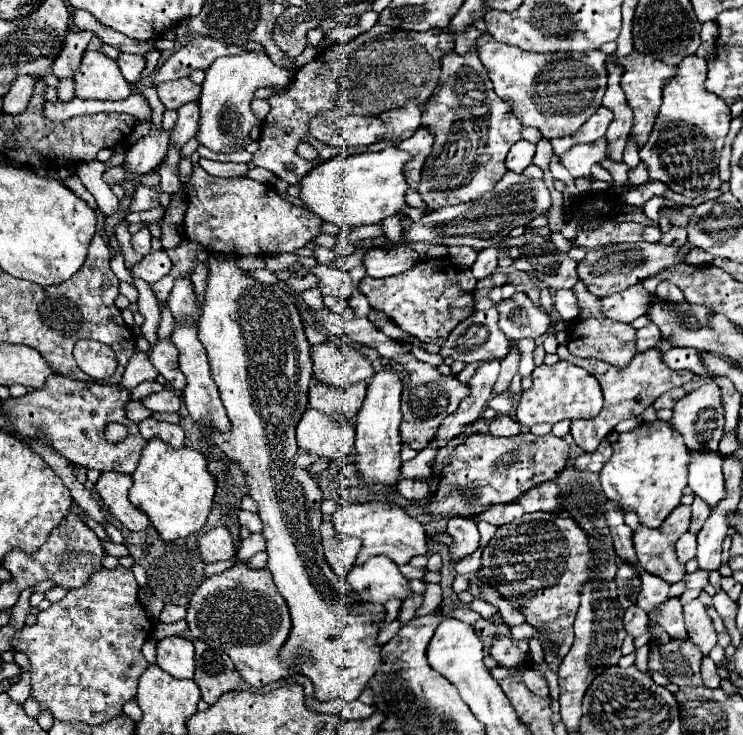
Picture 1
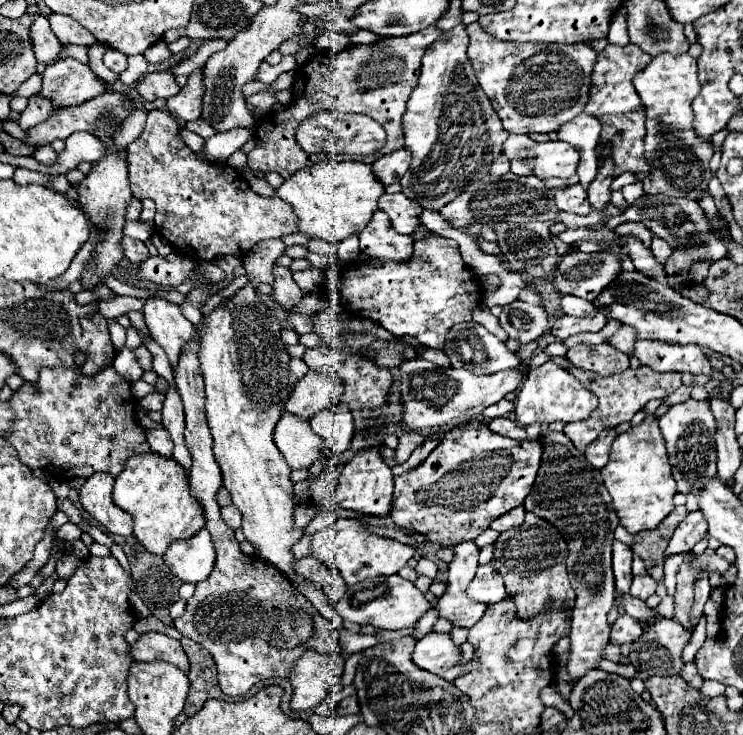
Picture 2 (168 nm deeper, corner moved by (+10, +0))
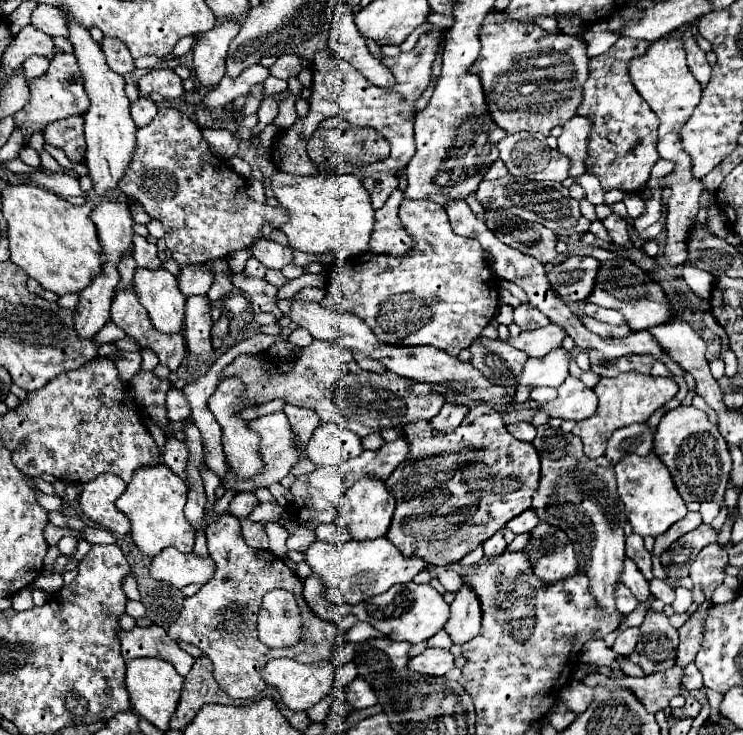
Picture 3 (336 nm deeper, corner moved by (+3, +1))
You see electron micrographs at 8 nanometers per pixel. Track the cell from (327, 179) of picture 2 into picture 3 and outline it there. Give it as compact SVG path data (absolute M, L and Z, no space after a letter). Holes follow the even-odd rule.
M277 171L271 177L271 189L289 221L281 225L287 235L289 249L303 251L307 255L333 253L337 257L355 257L369 249L371 227L375 225L375 211L371 199L355 175L335 177L301 177Z

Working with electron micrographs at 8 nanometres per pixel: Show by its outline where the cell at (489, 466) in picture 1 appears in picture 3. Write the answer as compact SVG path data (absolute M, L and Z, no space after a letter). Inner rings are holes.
M477 405L467 413L463 423L453 433L425 433L425 421L417 421L403 427L401 435L411 445L411 449L403 465L399 465L389 475L385 487L395 497L395 513L387 531L387 539L405 557L415 555L421 557L427 565L439 567L457 563L469 551L485 543L495 531L499 531L499 527L505 527L507 521L531 509L531 497L535 487L539 487L539 455L535 455L531 443L519 443L505 429L499 411L487 405Z

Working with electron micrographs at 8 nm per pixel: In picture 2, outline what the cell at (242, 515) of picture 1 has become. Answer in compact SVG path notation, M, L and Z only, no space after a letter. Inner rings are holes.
M228 504L228 506L222 508L222 520L224 520L228 526L232 526L234 530L242 526L242 514L240 514L240 510L238 510L234 504Z

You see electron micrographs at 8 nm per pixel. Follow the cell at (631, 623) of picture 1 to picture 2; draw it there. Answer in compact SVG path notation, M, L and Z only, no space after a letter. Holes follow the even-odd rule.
M620 614L618 620L612 624L612 634L610 634L610 644L626 644L626 642L636 642L642 636L642 626L638 620L632 620L628 614Z

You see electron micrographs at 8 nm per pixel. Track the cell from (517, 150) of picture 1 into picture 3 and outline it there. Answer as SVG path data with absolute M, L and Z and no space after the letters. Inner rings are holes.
M497 159L491 167L489 167L489 171L485 173L485 179L499 179L499 177L505 177L509 171L507 171L507 167L505 167L505 163L501 161L501 159Z

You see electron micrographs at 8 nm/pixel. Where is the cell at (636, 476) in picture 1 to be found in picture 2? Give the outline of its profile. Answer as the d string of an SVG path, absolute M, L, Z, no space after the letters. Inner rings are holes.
M646 416L640 426L616 436L610 450L610 460L600 474L612 496L614 512L630 534L656 528L674 510L672 496L676 494L676 482L670 472L666 444L654 416Z

